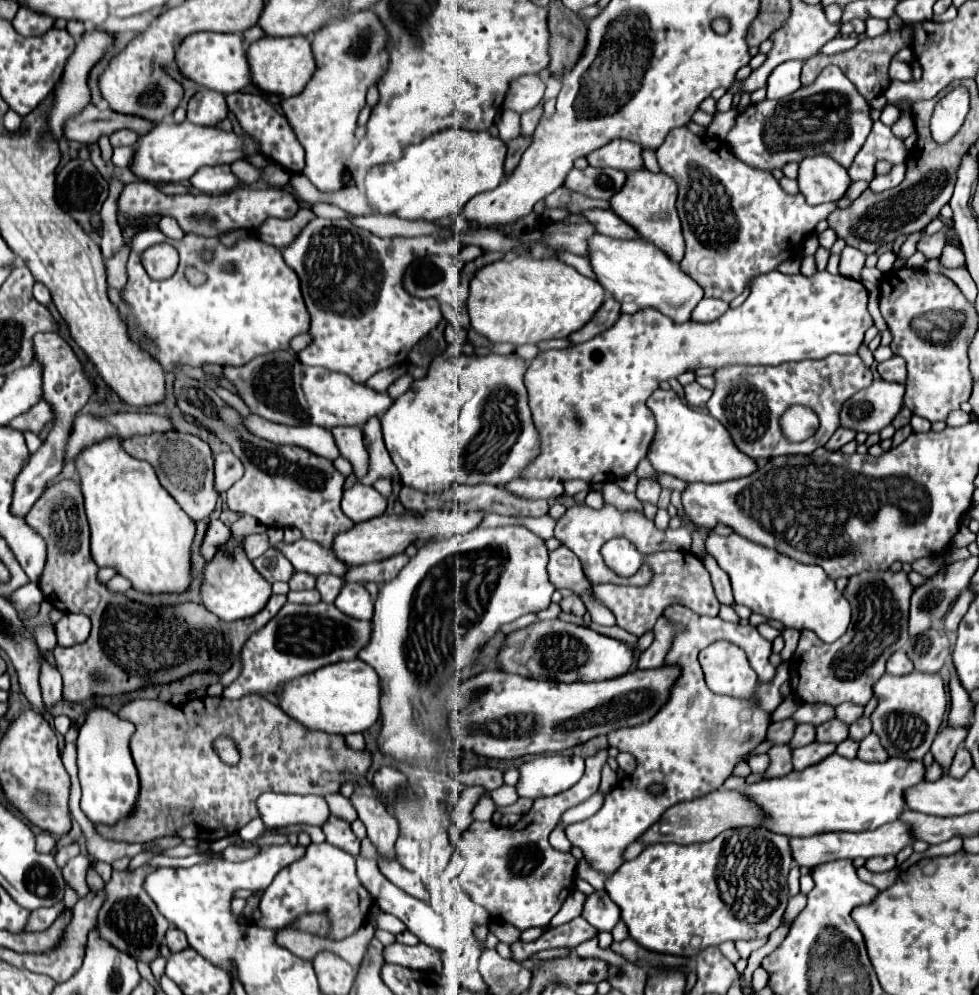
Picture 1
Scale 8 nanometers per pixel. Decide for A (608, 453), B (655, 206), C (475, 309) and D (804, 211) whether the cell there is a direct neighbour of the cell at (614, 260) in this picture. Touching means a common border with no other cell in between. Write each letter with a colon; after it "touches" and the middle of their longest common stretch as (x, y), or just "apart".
A: touches (658, 311)
B: touches (661, 249)
C: touches (601, 285)
D: touches (692, 278)

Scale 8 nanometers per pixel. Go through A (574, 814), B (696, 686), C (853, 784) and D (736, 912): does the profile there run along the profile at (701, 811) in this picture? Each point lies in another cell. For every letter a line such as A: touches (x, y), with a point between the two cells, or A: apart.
A: apart
B: touches (706, 794)
C: touches (756, 804)
D: touches (716, 836)

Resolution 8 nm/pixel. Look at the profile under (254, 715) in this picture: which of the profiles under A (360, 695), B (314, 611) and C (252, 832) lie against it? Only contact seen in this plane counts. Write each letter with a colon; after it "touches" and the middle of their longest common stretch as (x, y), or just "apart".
A: touches (306, 726)
B: touches (241, 697)
C: touches (246, 824)

